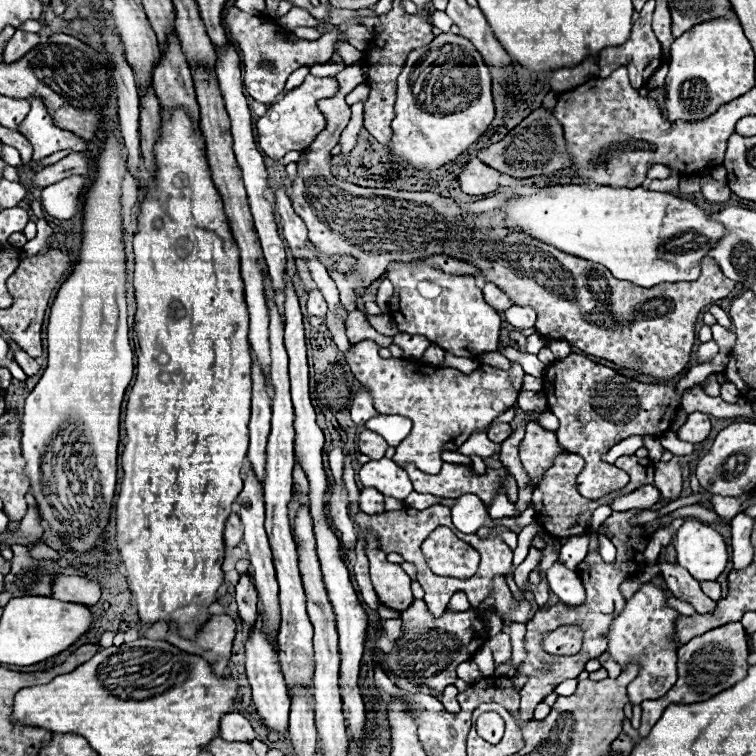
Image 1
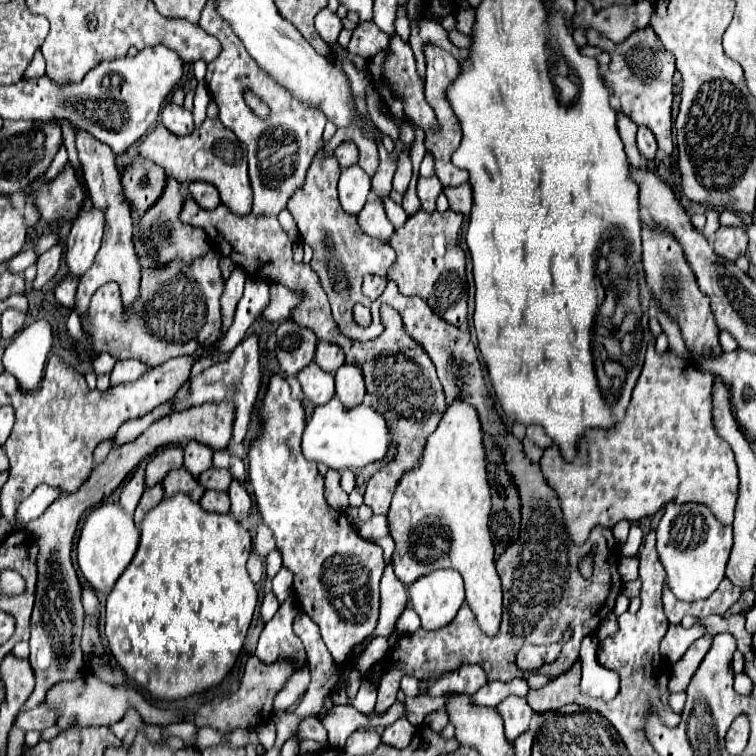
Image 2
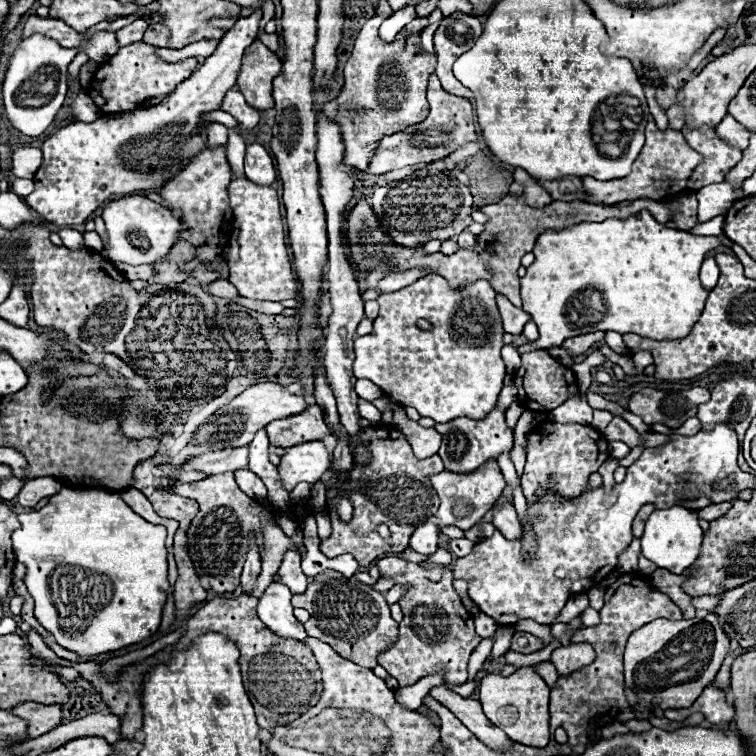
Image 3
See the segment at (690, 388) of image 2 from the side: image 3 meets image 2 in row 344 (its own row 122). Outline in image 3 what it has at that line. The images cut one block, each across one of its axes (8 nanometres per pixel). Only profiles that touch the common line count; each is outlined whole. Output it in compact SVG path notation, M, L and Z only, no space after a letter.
M648 122L646 144L640 152L640 156L636 158L632 172L626 178L608 180L608 182L582 178L584 192L588 196L586 202L600 202L600 204L610 206L610 204L618 204L618 202L624 202L624 200L636 200L636 198L664 200L672 194L680 194L680 192L686 190L692 168L696 168L696 164L700 164L700 160L704 160L704 158L694 148L688 148L680 130L672 130L672 128L660 130L654 122Z

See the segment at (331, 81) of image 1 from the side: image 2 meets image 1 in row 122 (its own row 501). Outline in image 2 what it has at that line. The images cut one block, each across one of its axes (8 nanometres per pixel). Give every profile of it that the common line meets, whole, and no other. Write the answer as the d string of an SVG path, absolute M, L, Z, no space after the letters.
M272 376L264 402L262 402L262 434L250 446L250 482L254 488L258 512L262 522L274 532L276 550L282 554L282 566L294 574L294 598L300 610L318 624L322 638L336 664L346 664L354 646L360 644L378 622L380 608L380 578L384 572L382 548L364 540L356 534L344 512L332 510L324 496L324 478L316 470L316 462L308 462L300 448L300 438L304 432L304 408L298 400L292 400L290 386L282 376Z

